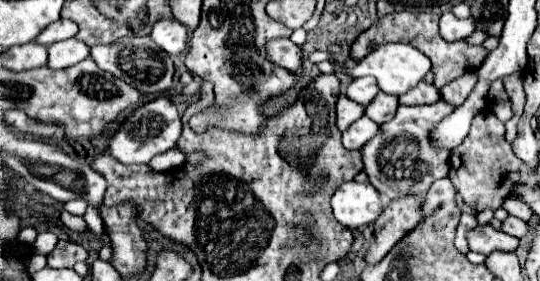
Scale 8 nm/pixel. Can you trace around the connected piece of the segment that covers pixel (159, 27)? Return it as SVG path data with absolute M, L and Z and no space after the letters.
M156 21L150 37L172 57L188 51L188 29L180 21Z

